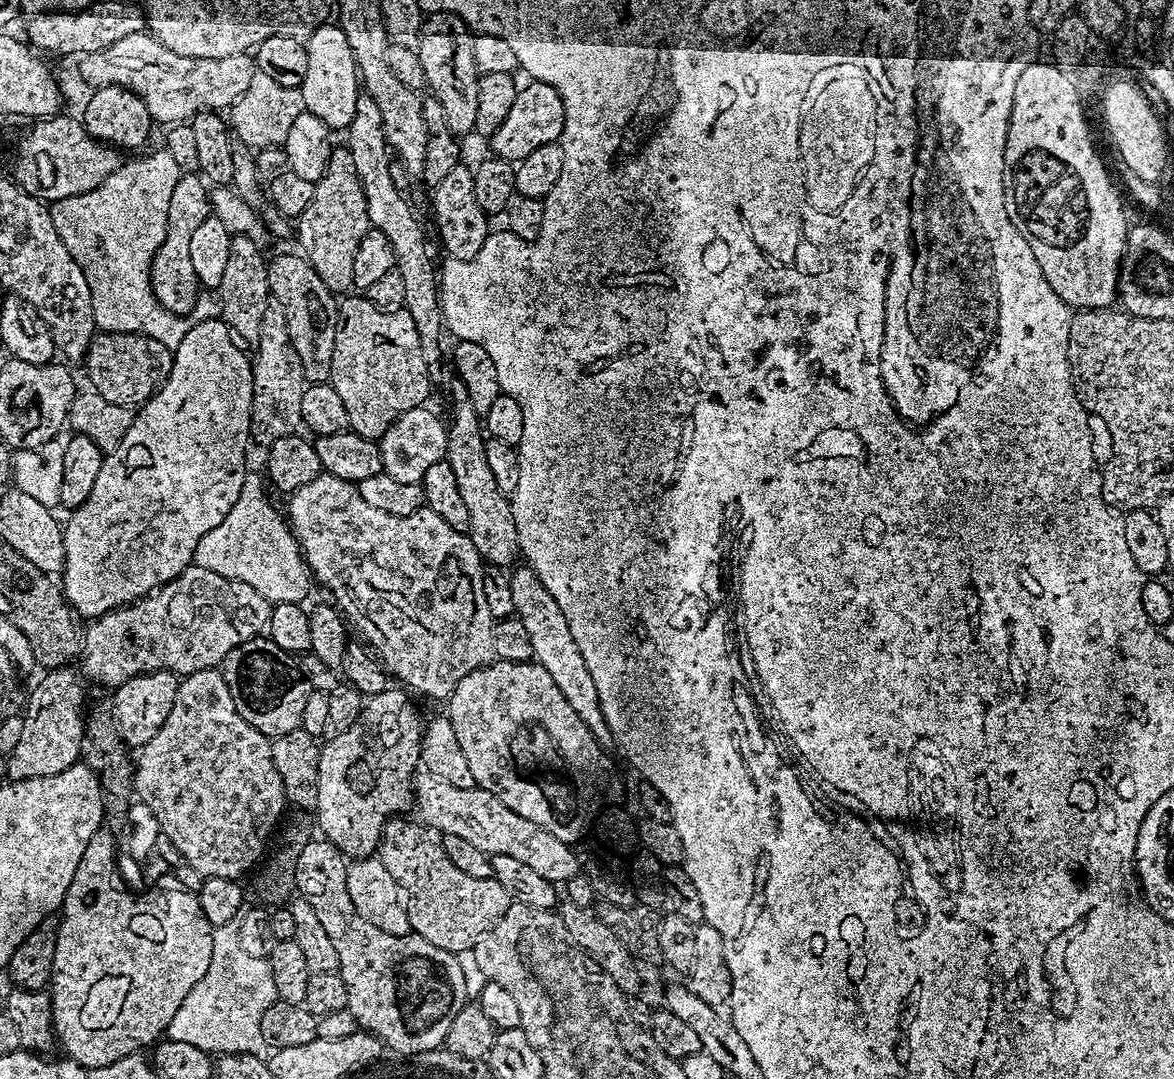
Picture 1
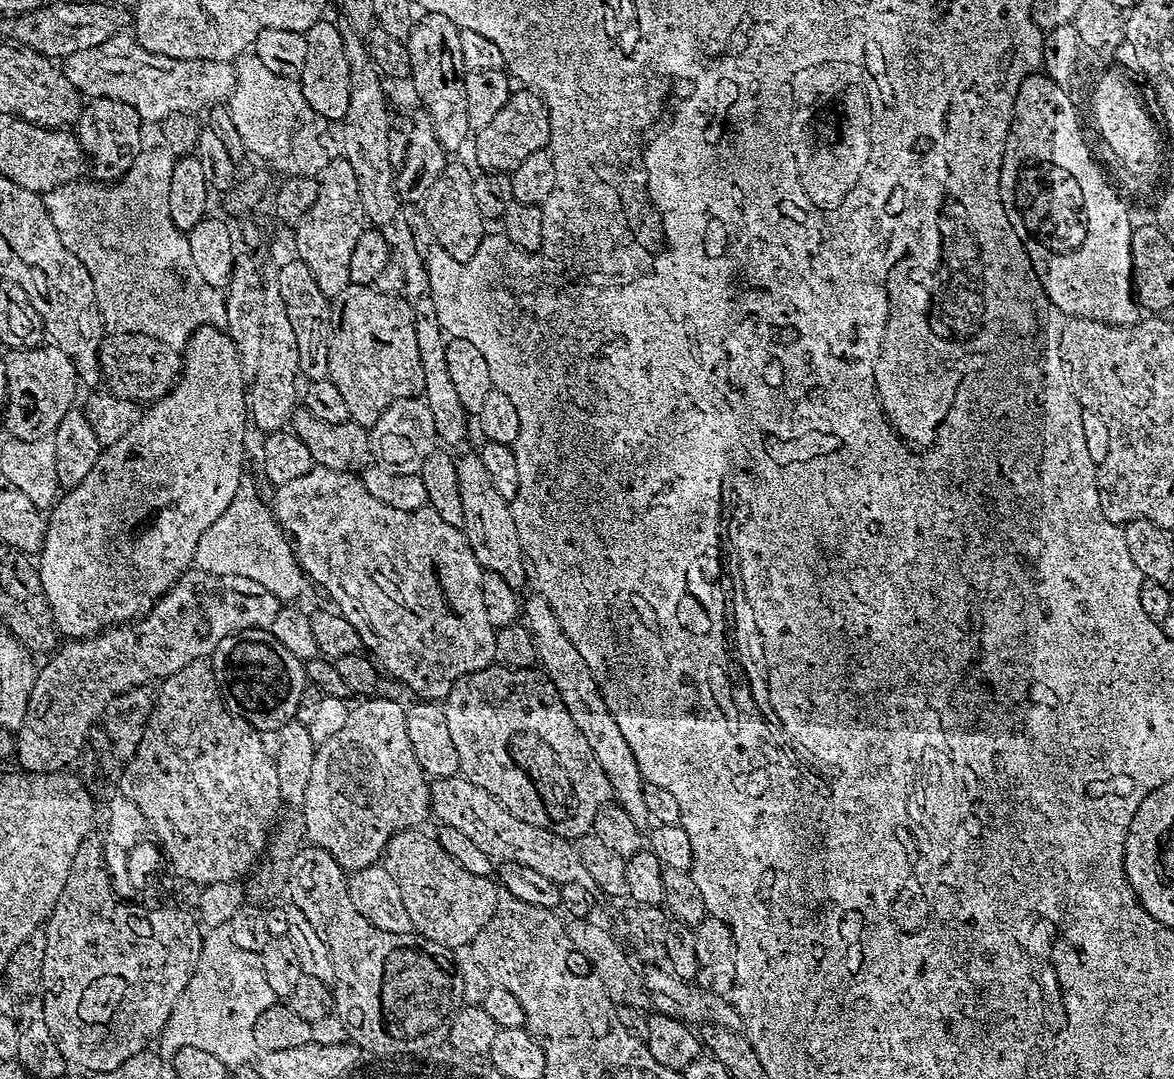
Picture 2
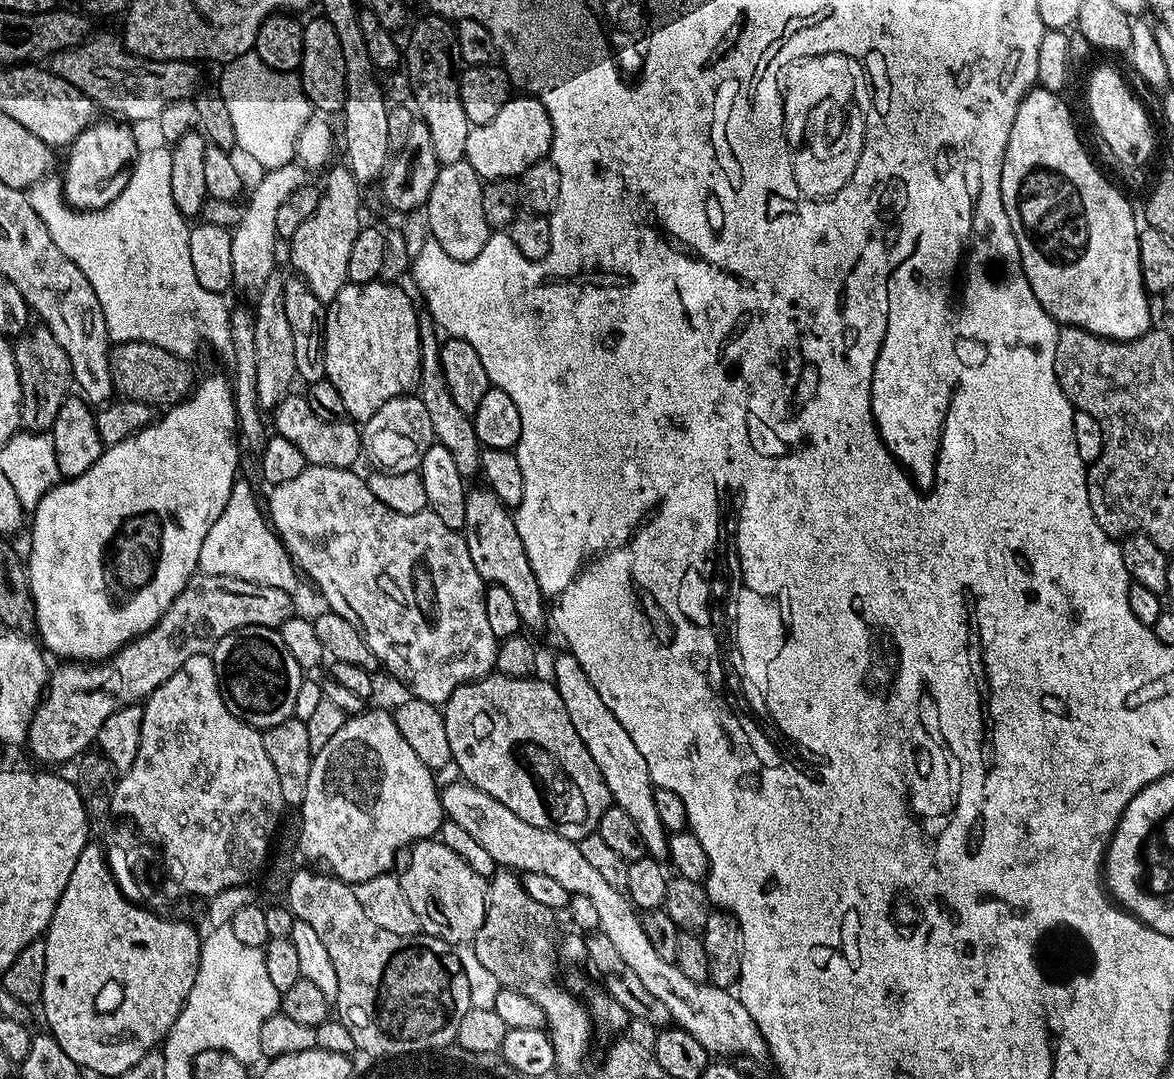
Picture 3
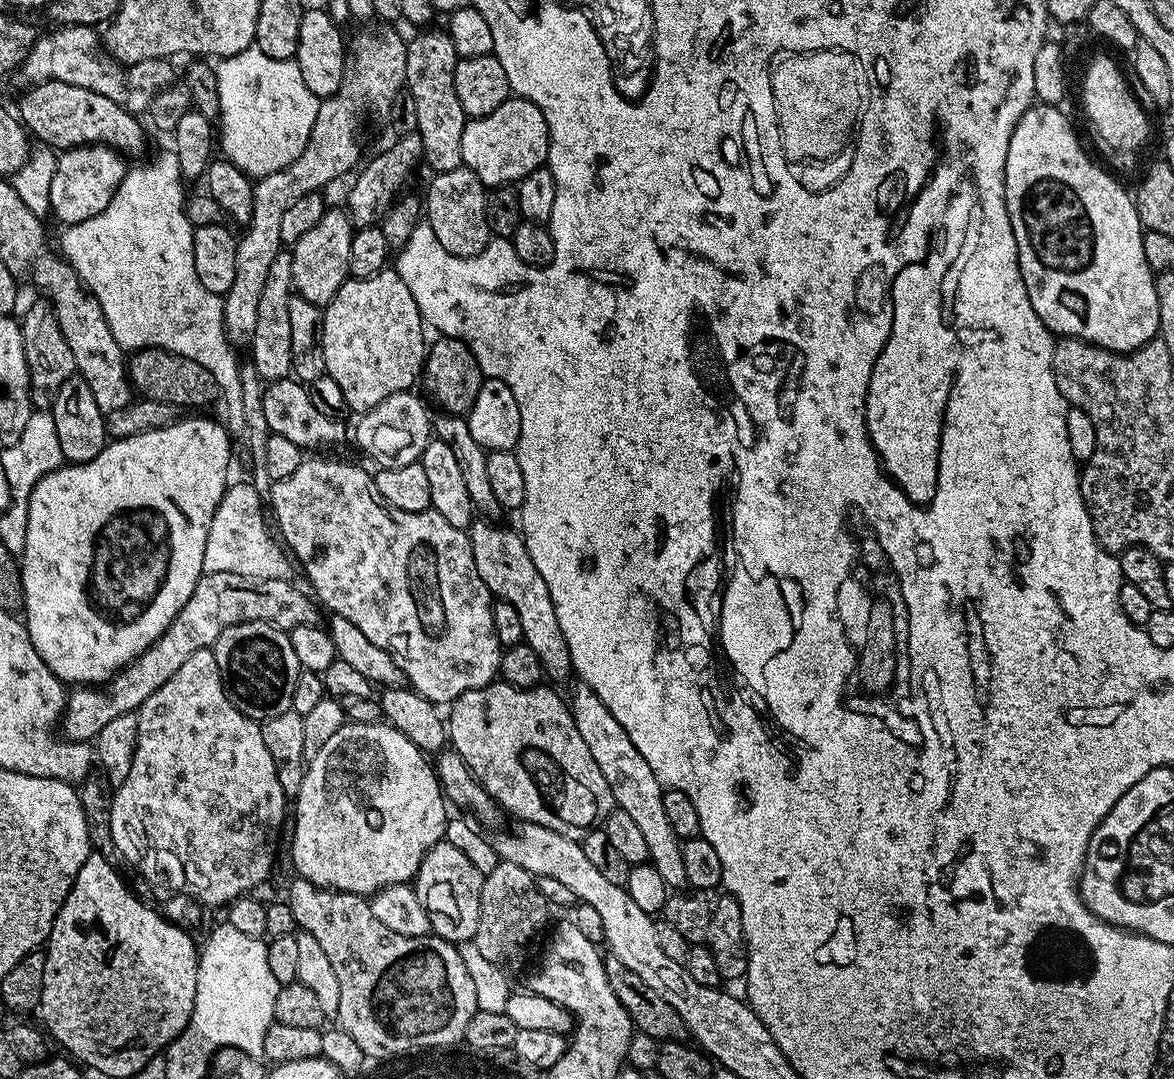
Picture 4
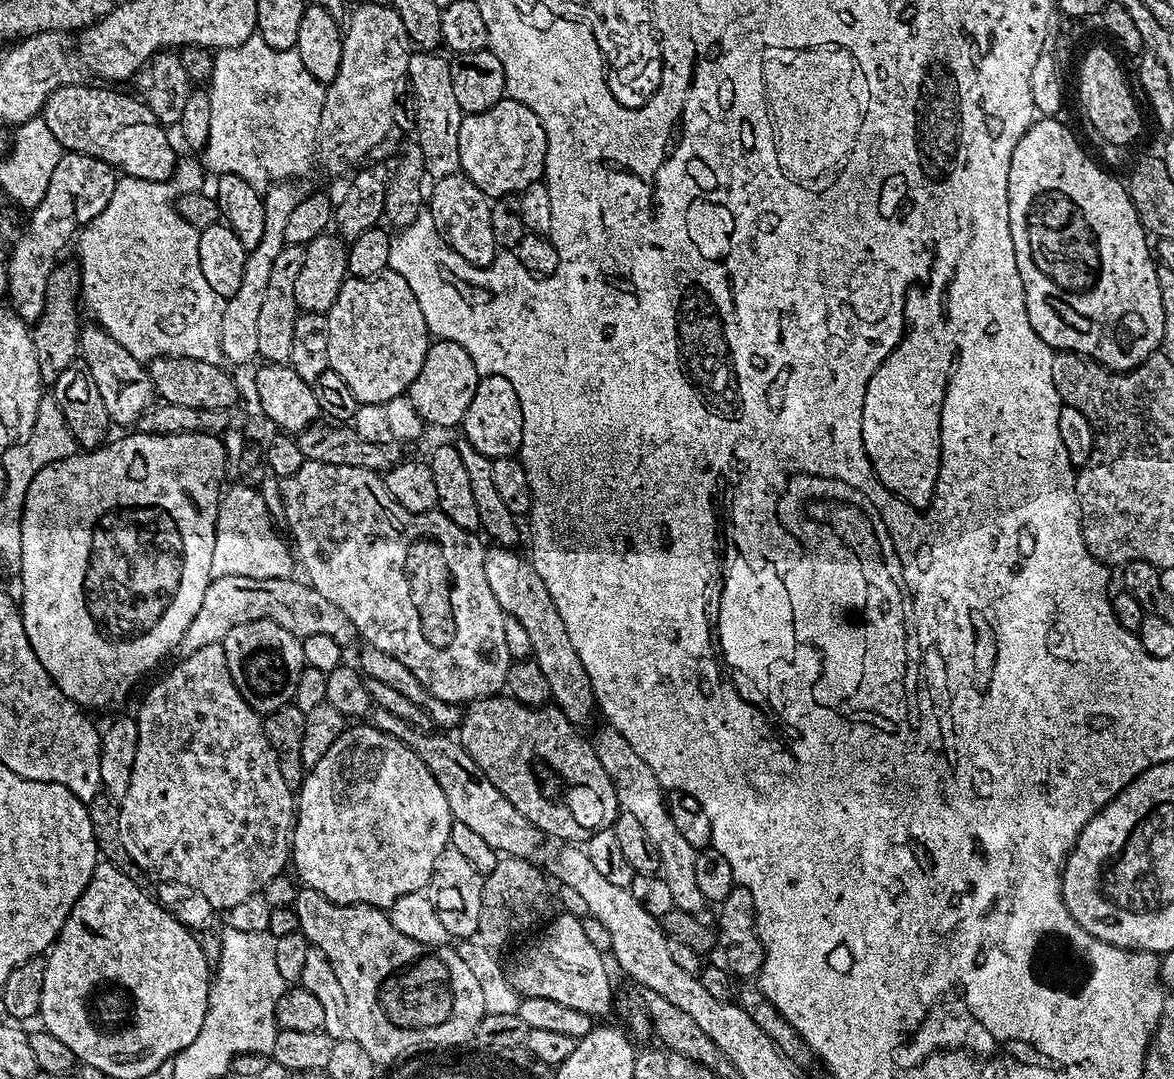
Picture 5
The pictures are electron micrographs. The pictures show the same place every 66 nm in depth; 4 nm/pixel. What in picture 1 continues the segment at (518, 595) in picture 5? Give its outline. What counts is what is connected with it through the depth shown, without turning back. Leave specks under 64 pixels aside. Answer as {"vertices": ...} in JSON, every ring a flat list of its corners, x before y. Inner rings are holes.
{"vertices":[[453,383,452,400,456,405,452,408,452,421,447,421,448,455,450,466,454,466,454,479,458,481,458,491,462,493,462,503,470,514,470,526,467,535,474,542,474,550,478,550,481,561,486,564,512,566,520,556,518,530,514,526,512,502,509,497,498,490,498,482,490,471,486,459,486,439,482,431,482,418,468,401,466,386]]}

